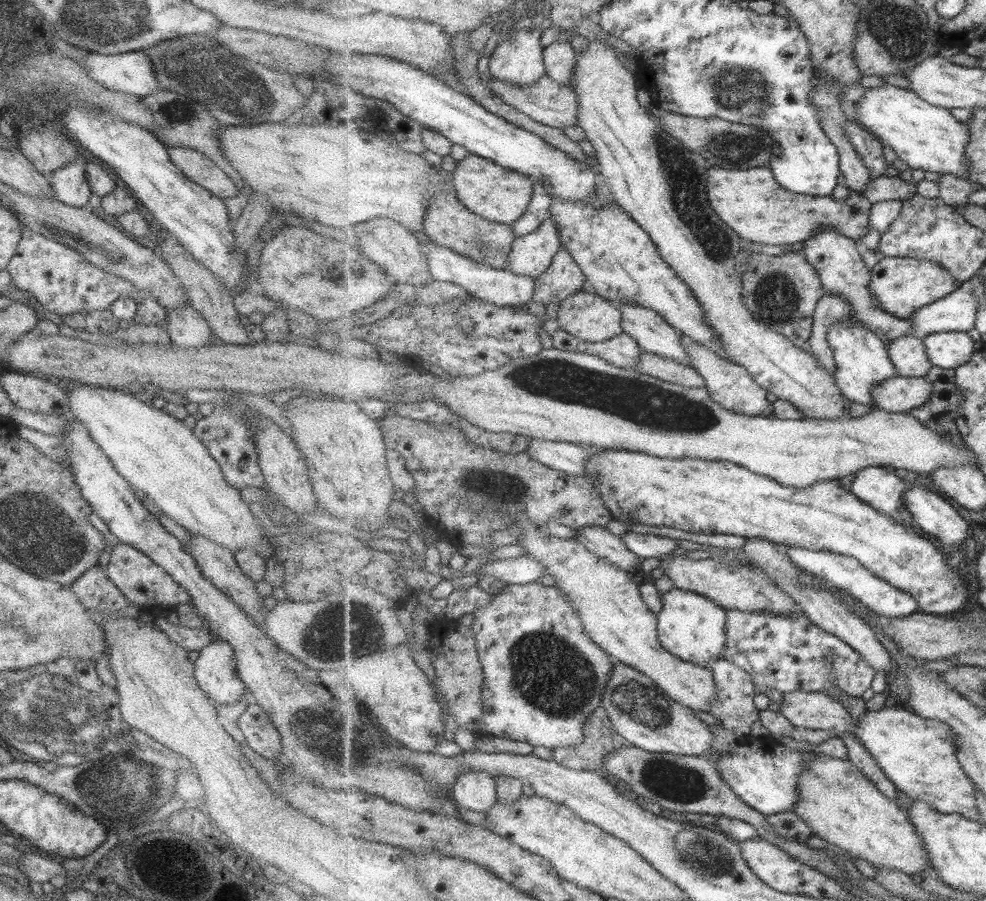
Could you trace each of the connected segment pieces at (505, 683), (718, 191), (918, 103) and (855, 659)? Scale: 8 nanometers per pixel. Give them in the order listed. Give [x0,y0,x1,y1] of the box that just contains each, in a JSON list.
[[472,581,613,751],[709,167,874,244],[857,84,970,178],[722,609,877,698]]

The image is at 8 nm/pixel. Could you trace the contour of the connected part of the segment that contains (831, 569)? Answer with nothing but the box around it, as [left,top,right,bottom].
[777,545,920,618]

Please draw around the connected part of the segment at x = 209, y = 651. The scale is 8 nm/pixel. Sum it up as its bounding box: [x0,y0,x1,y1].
[193,638,245,706]

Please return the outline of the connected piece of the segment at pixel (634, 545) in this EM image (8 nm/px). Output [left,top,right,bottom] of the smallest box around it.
[622,531,681,560]

